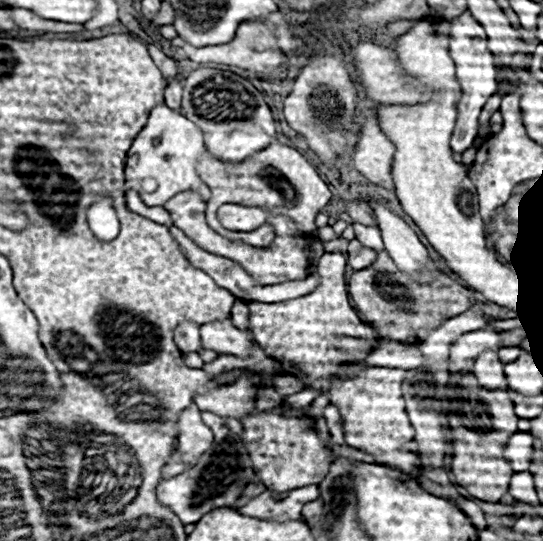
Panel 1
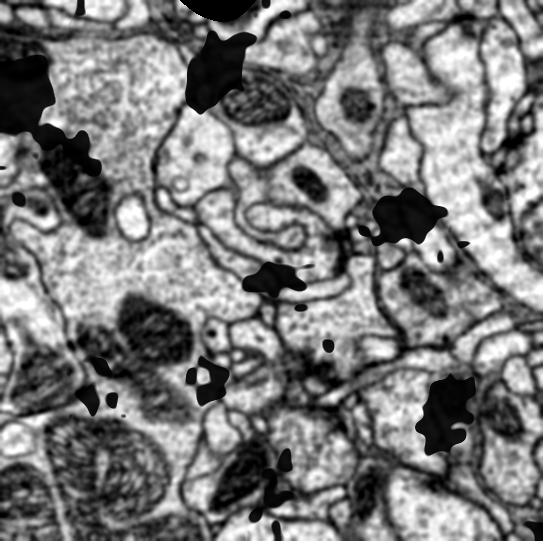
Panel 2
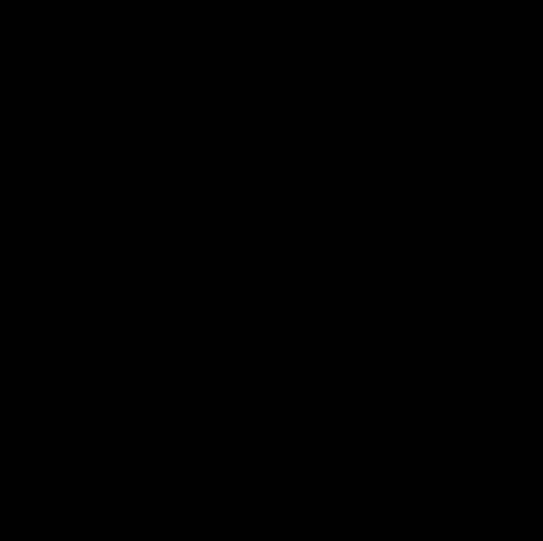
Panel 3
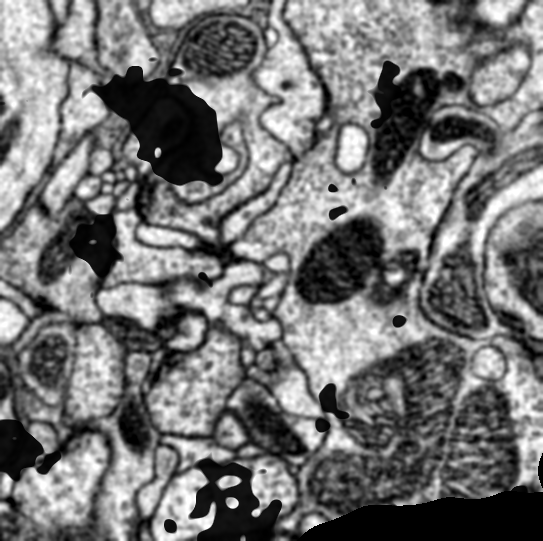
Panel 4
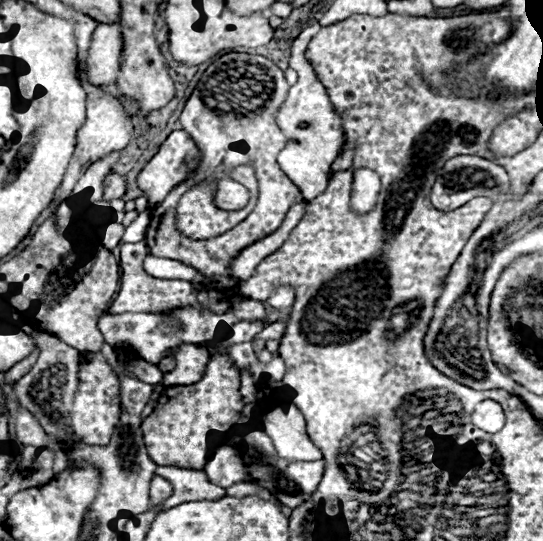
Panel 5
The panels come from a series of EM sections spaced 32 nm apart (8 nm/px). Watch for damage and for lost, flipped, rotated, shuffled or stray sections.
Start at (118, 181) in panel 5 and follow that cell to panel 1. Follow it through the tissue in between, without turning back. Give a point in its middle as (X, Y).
(362, 213)

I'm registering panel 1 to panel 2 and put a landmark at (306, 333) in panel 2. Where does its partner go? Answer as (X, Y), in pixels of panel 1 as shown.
(278, 333)

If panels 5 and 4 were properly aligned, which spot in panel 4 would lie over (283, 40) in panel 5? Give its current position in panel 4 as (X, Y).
(262, 1)

